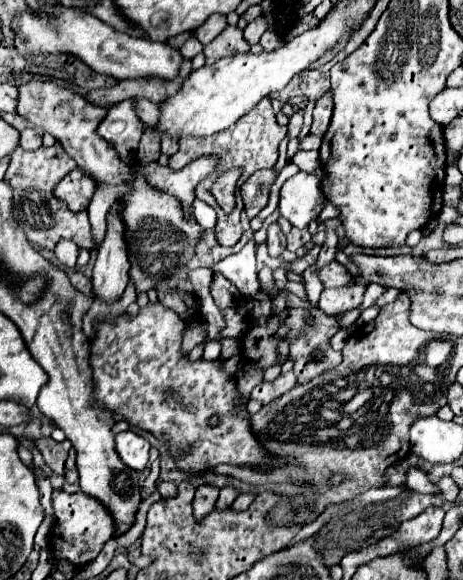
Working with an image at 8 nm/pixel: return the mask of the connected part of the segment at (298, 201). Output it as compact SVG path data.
M323 168L315 172L299 172L289 178L279 196L279 212L295 228L307 228L309 222L317 220L325 208L323 192Z

